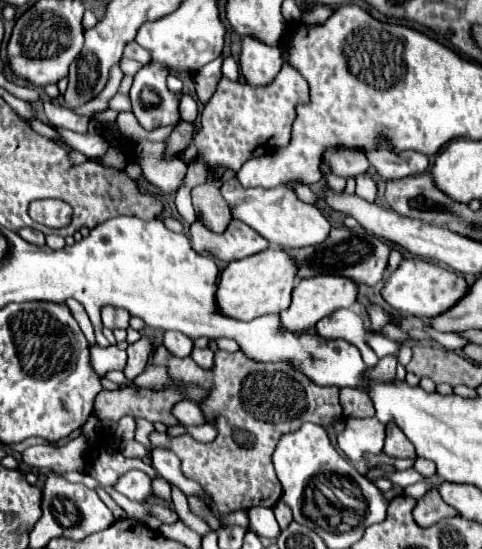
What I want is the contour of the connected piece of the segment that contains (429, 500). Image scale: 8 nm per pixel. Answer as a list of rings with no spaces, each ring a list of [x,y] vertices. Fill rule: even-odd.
[[[427,492],[423,498],[417,500],[417,506],[413,508],[413,518],[423,528],[433,526],[443,518],[453,518],[453,516],[461,516],[461,514],[455,508],[447,506],[441,500],[439,492]]]

